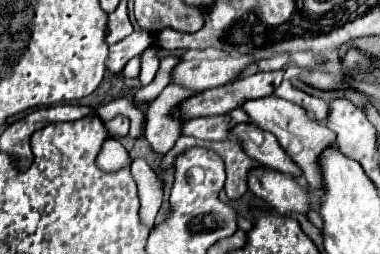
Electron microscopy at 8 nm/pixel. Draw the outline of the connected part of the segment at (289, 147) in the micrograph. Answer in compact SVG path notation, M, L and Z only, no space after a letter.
M277 96L257 98L243 104L243 110L249 114L251 122L259 128L273 132L281 144L281 148L291 156L291 160L303 170L303 176L307 184L315 190L321 190L321 172L317 172L317 156L321 156L321 150L335 146L335 134L325 126L313 120L301 106L291 104L287 100L281 100Z

